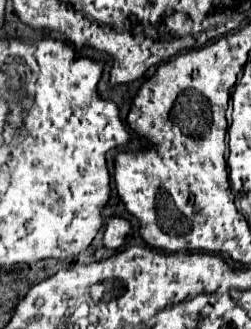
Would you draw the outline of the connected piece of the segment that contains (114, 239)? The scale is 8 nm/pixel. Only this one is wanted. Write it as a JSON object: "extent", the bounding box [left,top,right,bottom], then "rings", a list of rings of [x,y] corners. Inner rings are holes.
{"extent":[103,218,133,250],"rings":[[[107,218],[103,230],[105,230],[103,244],[105,244],[109,250],[119,250],[119,248],[125,246],[127,240],[131,238],[133,226],[131,226],[129,220],[123,220],[123,218]]]}

